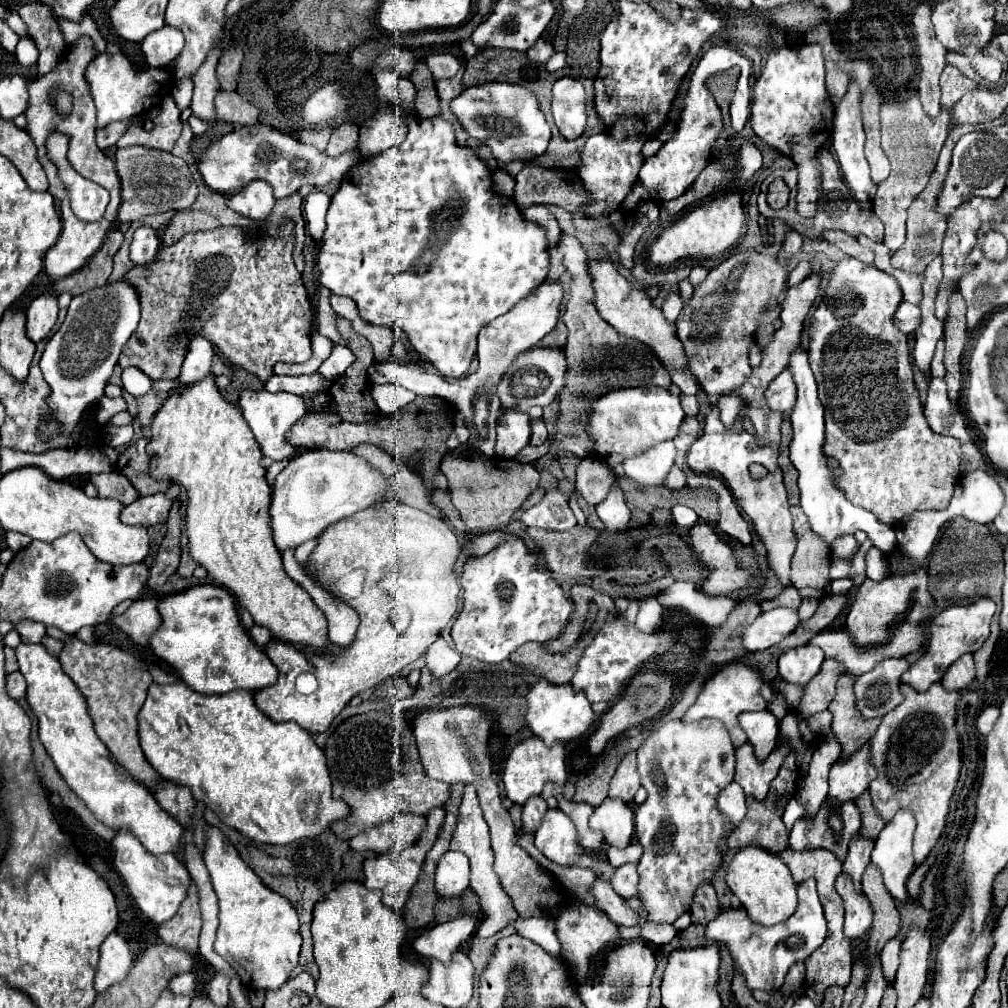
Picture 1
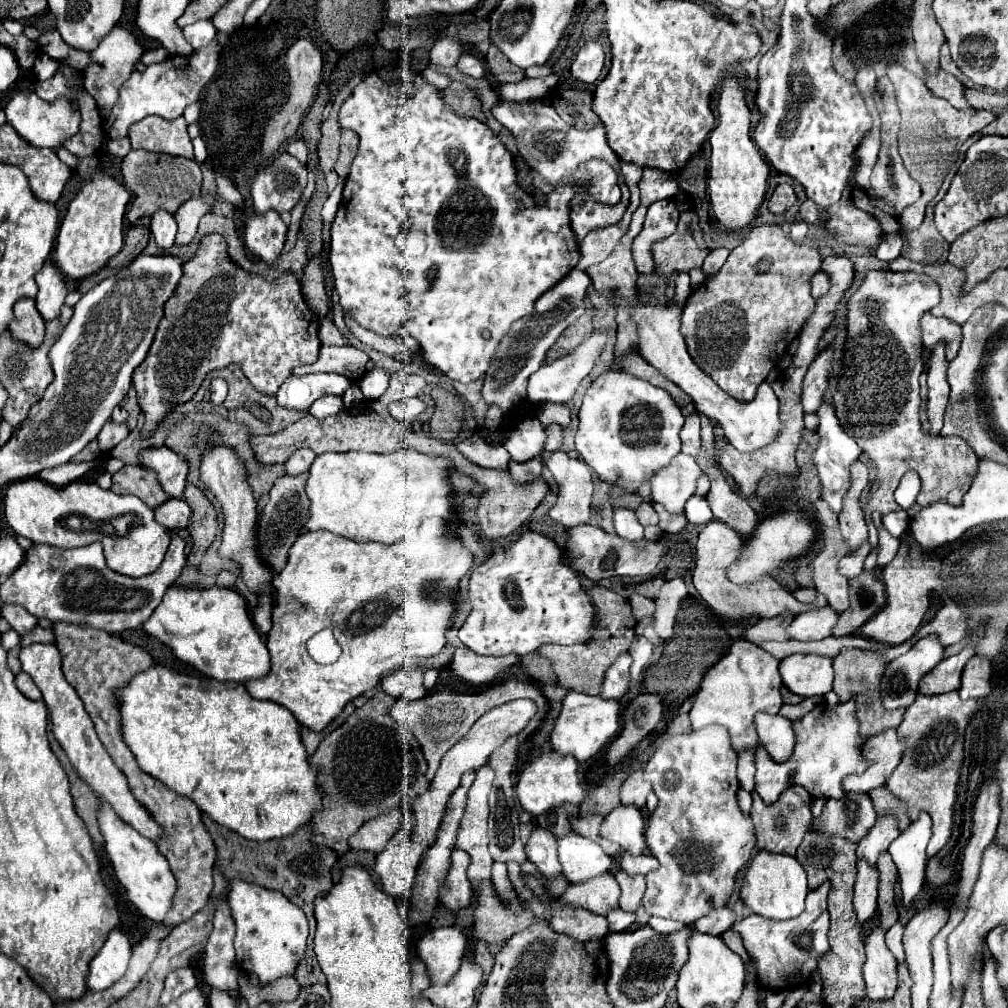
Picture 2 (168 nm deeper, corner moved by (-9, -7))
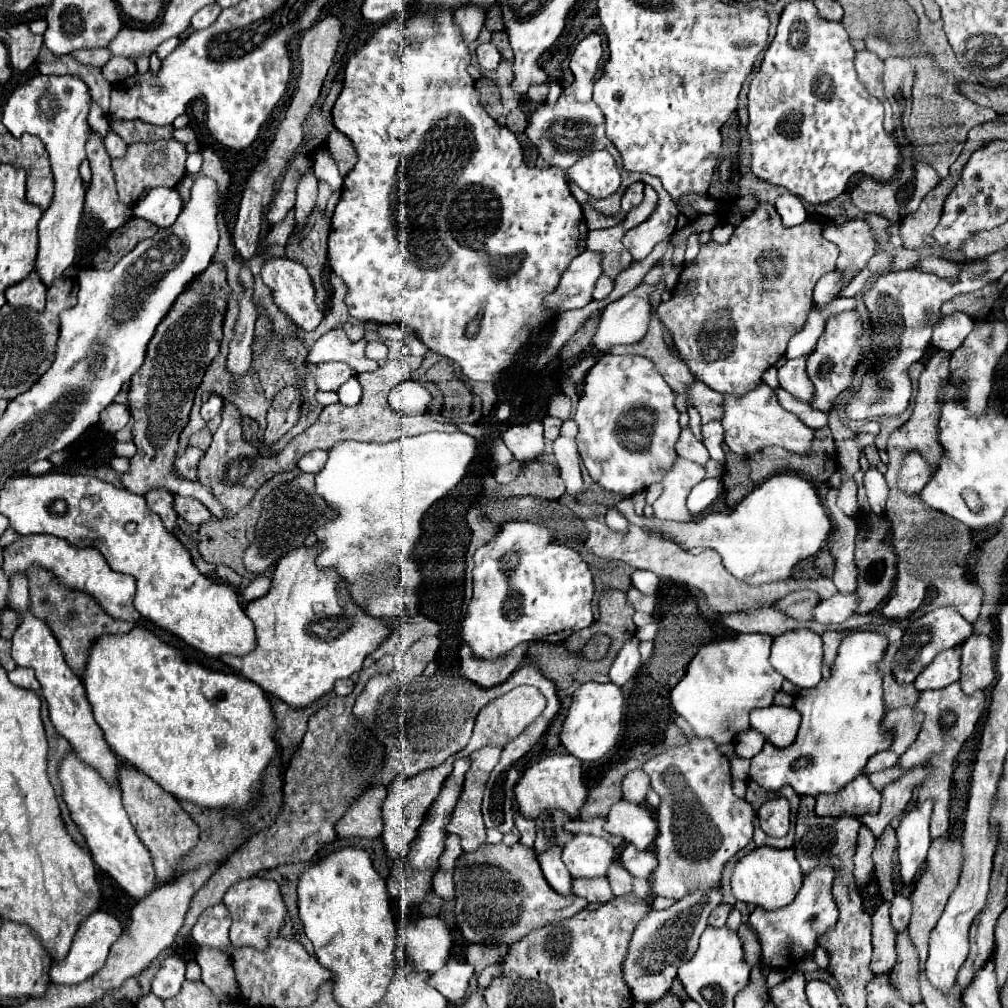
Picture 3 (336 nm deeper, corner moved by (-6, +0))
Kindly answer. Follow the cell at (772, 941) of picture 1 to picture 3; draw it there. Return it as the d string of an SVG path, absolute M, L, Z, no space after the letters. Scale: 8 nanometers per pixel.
M815 866L811 872L805 874L803 886L789 906L777 910L765 910L765 908L753 910L753 914L749 916L749 924L759 936L765 964L773 968L789 968L797 964L805 956L805 952L811 954L815 950L817 936L837 922L839 910L835 906L831 892L833 878L835 872L831 870L831 866Z

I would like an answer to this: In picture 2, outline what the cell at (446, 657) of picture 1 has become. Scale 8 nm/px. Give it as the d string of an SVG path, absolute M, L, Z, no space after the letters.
M456 649L452 655L452 673L472 685L484 685L496 679L498 673L514 665L518 657L506 655L506 657L482 657L476 653L470 653L470 649Z

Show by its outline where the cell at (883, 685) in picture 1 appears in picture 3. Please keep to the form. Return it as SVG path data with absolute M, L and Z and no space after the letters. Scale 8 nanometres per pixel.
M941 606L935 608L923 616L919 616L917 620L913 620L913 624L905 630L901 648L895 656L893 662L893 674L897 676L897 682L913 682L919 672L941 652L953 646L963 644L969 636L973 634L973 624L967 622L953 606Z

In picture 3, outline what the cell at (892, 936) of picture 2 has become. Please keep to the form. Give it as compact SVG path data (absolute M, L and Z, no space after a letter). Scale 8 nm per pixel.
M897 894L893 898L893 902L891 902L891 922L897 928L897 932L907 930L909 918L911 918L911 908L913 906L911 906L911 900L909 898L905 898L901 894Z

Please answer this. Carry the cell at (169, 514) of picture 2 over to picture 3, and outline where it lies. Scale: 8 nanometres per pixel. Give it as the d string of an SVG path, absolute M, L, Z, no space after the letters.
M177 496L175 498L175 512L185 518L187 522L191 524L203 524L211 518L211 512L195 498L183 498L183 496Z

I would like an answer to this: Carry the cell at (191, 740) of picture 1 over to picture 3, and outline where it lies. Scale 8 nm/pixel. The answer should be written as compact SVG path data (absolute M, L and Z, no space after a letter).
M133 626L133 630L129 630L127 634L101 634L101 638L97 638L89 648L89 656L87 656L85 670L83 670L83 686L85 686L85 696L87 696L91 710L93 710L95 722L101 726L107 746L111 746L111 750L117 754L119 760L123 760L125 764L147 774L151 780L155 780L165 792L173 794L177 800L189 800L197 806L209 808L209 810L215 810L215 808L245 810L245 808L249 808L249 804L257 796L255 790L259 786L261 772L265 770L265 766L269 764L271 756L277 750L277 744L275 744L277 722L275 722L269 698L261 686L257 686L255 682L247 682L247 678L239 678L239 674L215 672L215 670L209 670L201 664L185 660L179 650L161 642L153 632L149 632L143 626Z

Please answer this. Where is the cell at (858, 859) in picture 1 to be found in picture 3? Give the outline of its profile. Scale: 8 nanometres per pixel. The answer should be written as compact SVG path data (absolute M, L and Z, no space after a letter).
M917 766L915 770L905 772L899 780L891 782L891 786L885 786L881 792L883 800L881 800L879 812L877 814L865 814L861 818L861 822L867 824L875 836L879 836L885 830L885 826L889 826L889 822L905 810L905 806L913 798L915 786L925 780L927 770L929 770L927 766Z

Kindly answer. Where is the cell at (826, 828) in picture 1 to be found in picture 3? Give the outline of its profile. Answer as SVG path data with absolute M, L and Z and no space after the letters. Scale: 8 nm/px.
M861 774L859 778L851 780L843 790L837 794L819 794L815 812L819 816L855 816L861 818L863 814L877 814L881 804L881 794L871 786L869 778Z

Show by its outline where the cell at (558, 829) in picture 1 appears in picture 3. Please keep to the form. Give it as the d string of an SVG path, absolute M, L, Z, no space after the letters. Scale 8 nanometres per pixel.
M577 834L563 848L563 862L573 878L599 878L615 862L615 848L603 838Z

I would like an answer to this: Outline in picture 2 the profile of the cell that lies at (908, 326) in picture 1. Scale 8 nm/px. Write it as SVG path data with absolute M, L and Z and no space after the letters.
M924 313L922 321L920 321L920 331L925 348L931 350L938 342L944 341L946 343L946 359L952 361L958 355L958 349L962 343L960 325L954 325L946 319Z

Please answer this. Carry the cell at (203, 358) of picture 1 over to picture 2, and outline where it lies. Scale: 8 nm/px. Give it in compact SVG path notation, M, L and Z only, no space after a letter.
M212 379L210 381L210 401L212 405L222 405L222 401L226 399L228 393L228 385L224 379Z

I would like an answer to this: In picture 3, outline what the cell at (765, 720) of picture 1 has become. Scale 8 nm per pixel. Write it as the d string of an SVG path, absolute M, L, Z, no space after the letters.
M771 704L767 708L751 710L751 728L761 732L771 744L789 746L799 730L799 712L793 706Z

